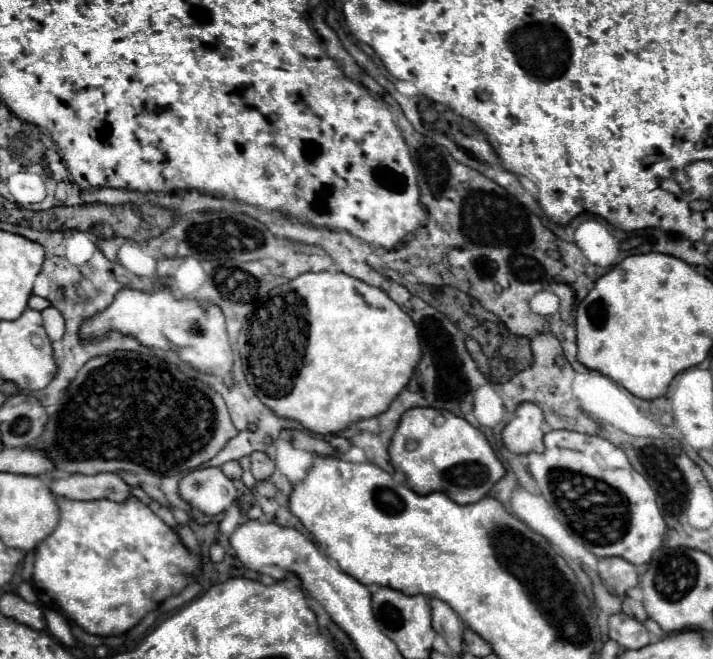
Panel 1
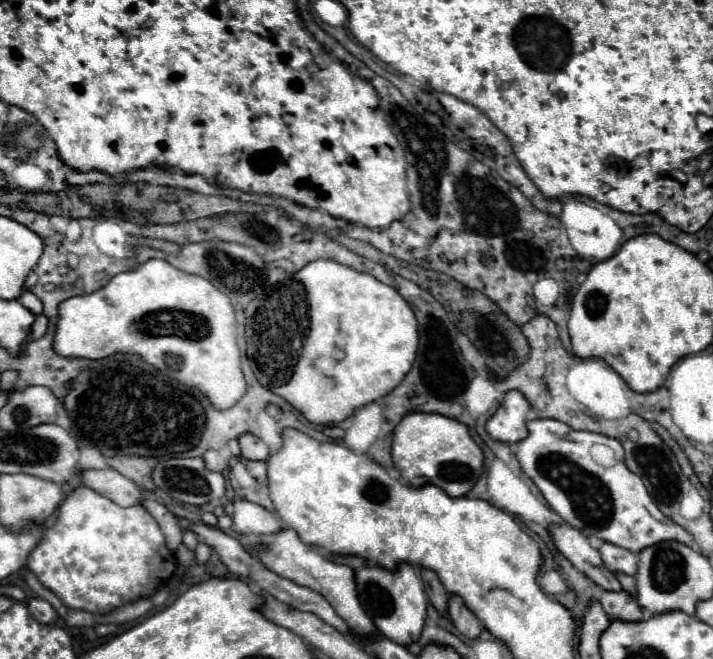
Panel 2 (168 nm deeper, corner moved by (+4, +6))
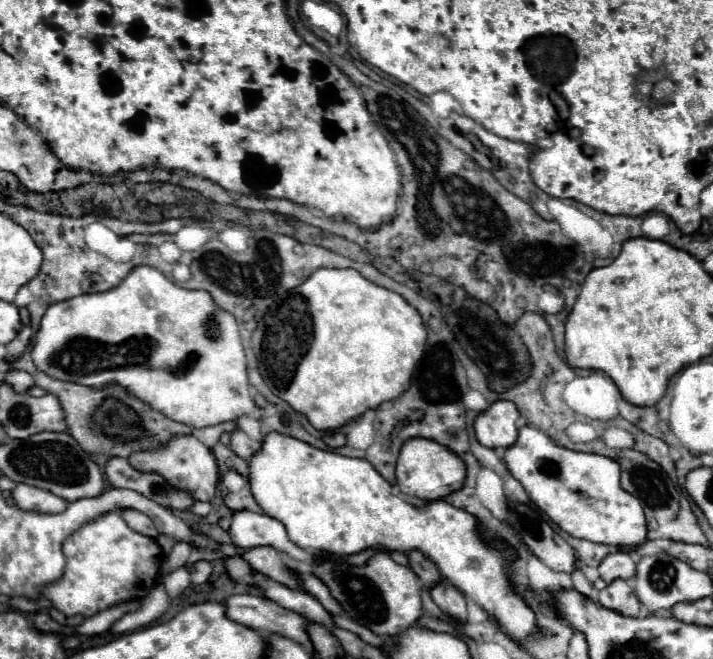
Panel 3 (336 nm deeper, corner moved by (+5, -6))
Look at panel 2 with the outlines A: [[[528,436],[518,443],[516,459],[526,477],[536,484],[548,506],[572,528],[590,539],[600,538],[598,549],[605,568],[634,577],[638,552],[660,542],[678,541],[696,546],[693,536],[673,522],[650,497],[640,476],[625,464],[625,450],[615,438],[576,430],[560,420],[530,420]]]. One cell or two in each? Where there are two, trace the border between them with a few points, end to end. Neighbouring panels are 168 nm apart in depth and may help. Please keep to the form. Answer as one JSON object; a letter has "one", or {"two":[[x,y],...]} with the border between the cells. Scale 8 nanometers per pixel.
{"A":{"two":[[600,543],[604,541],[614,543],[635,554]]}}

